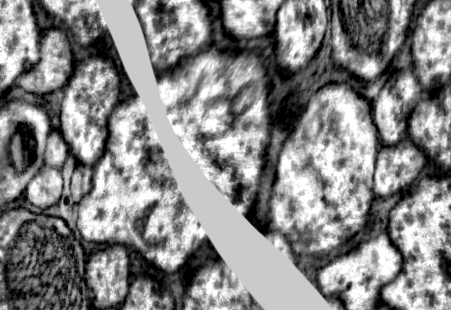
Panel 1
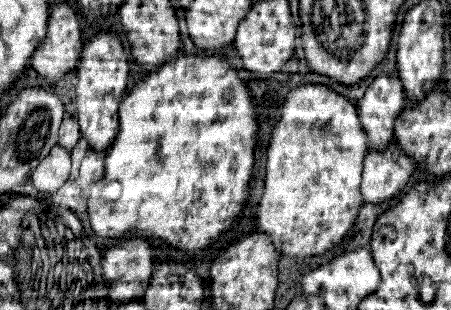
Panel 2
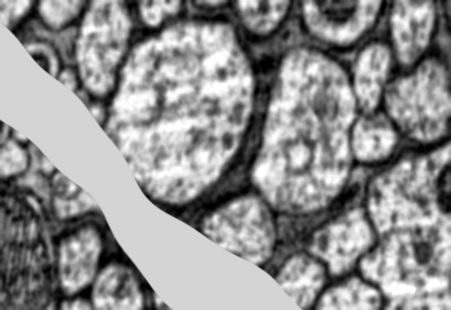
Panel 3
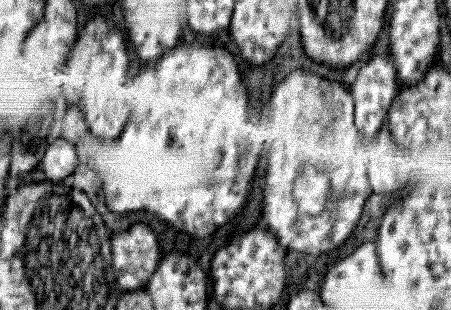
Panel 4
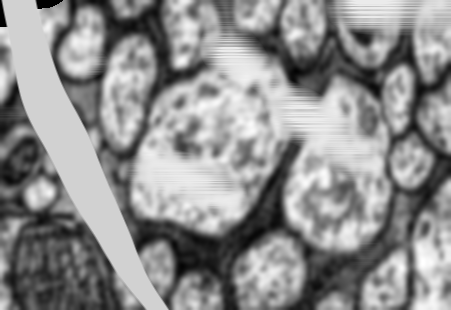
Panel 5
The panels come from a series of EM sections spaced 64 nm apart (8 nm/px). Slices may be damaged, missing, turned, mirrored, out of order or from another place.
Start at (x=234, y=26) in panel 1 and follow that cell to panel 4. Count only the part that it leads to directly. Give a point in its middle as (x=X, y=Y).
(x=210, y=5)

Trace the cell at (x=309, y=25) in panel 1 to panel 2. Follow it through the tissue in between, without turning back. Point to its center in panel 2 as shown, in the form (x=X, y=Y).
(x=265, y=42)

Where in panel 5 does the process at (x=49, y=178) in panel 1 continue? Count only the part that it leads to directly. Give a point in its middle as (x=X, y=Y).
(x=40, y=193)

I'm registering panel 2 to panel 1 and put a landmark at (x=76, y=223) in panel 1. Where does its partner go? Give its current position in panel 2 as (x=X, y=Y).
(x=85, y=220)

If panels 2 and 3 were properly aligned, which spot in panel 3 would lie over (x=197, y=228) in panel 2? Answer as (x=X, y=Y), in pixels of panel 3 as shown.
(x=183, y=193)

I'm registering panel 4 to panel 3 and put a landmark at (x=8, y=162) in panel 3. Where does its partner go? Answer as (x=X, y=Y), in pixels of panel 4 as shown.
(x=60, y=169)

